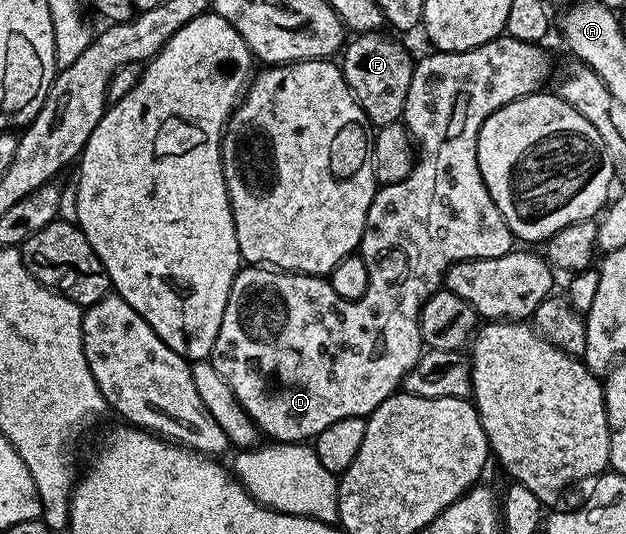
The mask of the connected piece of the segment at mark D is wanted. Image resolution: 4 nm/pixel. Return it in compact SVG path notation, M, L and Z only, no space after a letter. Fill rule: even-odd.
M502 36L483 44L479 48L470 50L451 50L448 52L429 52L426 58L417 58L411 76L411 88L407 88L407 100L403 111L403 125L409 131L415 146L416 154L413 170L402 182L390 182L382 185L375 197L371 208L367 212L365 231L361 237L359 253L364 258L369 269L369 283L367 292L359 300L343 300L343 296L335 296L335 288L324 277L315 274L294 274L288 270L266 268L260 264L249 264L237 271L235 280L231 284L231 292L227 296L227 308L223 312L223 324L219 324L219 336L215 336L211 361L215 372L227 380L231 392L243 404L243 408L251 416L251 420L257 425L258 431L265 434L266 439L273 442L299 442L308 443L316 439L323 428L335 424L335 420L347 420L348 418L368 419L370 414L383 404L404 383L407 372L415 368L415 364L423 353L421 329L419 328L419 316L423 304L436 290L442 289L445 273L457 262L466 262L476 258L498 258L504 254L510 254L515 248L515 239L507 220L503 220L503 212L491 200L491 192L487 192L487 184L483 184L483 176L479 172L479 160L477 159L477 141L479 132L487 120L499 108L511 104L516 98L525 98L529 94L538 93L541 86L549 78L553 70L553 62L545 51L544 45L536 42L524 42L508 36Z

